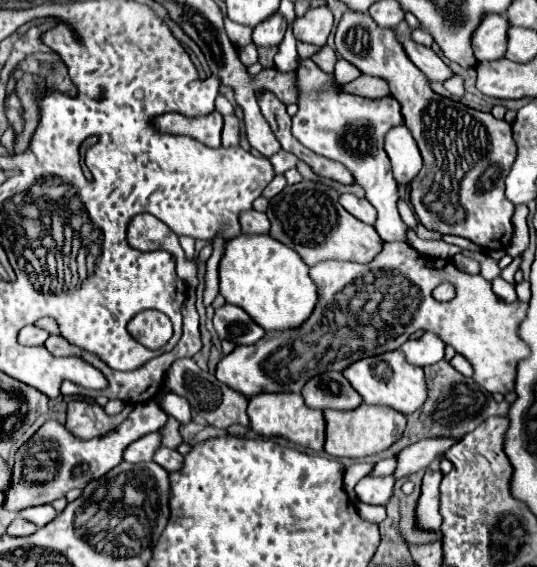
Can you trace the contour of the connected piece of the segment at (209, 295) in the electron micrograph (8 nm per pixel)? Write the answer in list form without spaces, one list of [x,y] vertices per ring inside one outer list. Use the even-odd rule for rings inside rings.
[[[212,252],[212,256],[206,262],[206,290],[203,294],[205,307],[210,306],[218,294],[218,262],[220,262],[220,256],[216,252]]]

